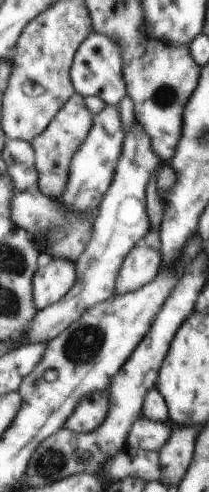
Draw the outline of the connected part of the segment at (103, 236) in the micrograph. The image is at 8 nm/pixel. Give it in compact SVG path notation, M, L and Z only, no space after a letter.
M137 121L124 132L122 150L115 166L114 178L107 193L98 205L91 239L75 263L75 285L64 295L63 299L52 306L39 310L27 324L24 338L17 348L27 344L46 344L55 339L66 327L90 307L115 295L115 282L123 260L129 252L141 243L150 230L150 219L146 212L146 187L151 174L162 164L160 157L153 151L151 138L145 128Z

